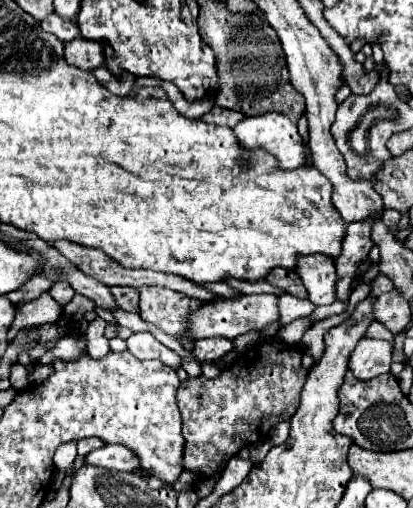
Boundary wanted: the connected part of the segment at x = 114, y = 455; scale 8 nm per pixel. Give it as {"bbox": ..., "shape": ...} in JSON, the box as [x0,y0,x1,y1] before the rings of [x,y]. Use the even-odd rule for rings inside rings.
{"bbox":[85,444,139,472],"shape":[[[105,444],[103,448],[93,450],[85,458],[85,462],[91,462],[91,466],[103,466],[125,472],[133,472],[135,468],[139,468],[139,456],[131,448],[119,444]]]}

